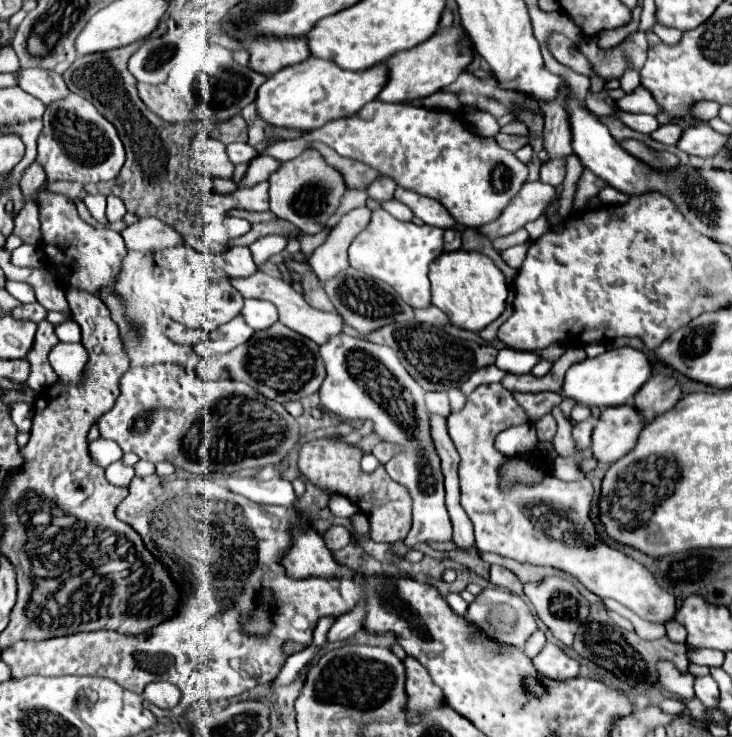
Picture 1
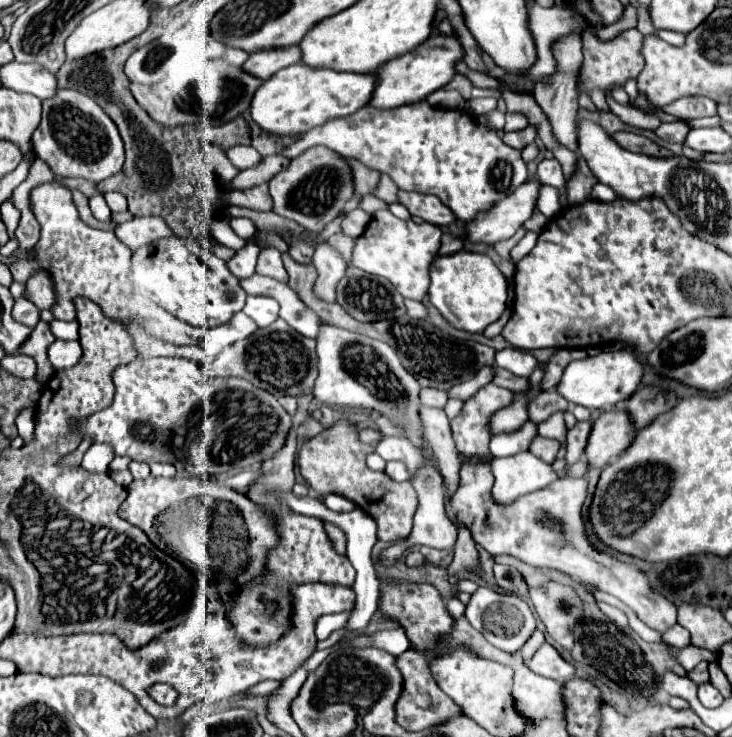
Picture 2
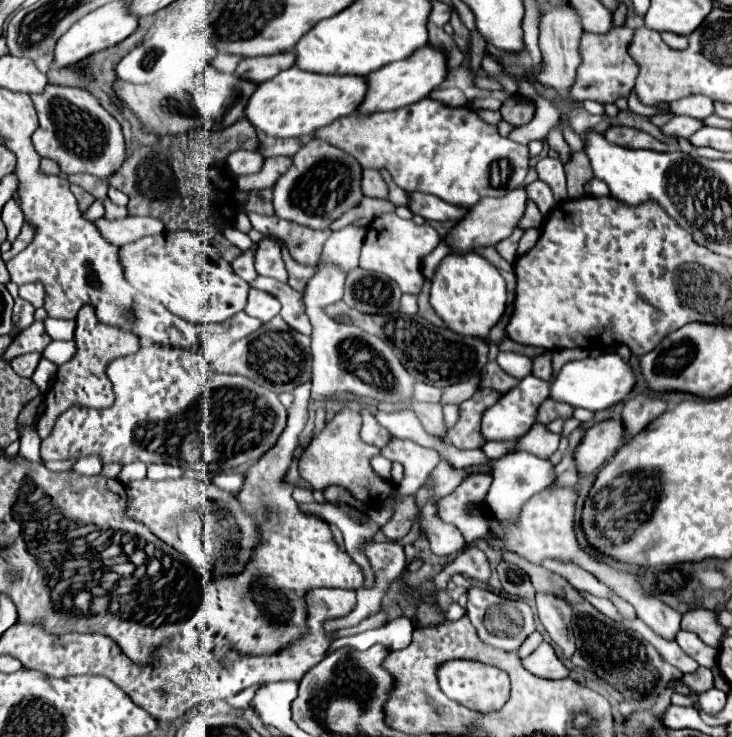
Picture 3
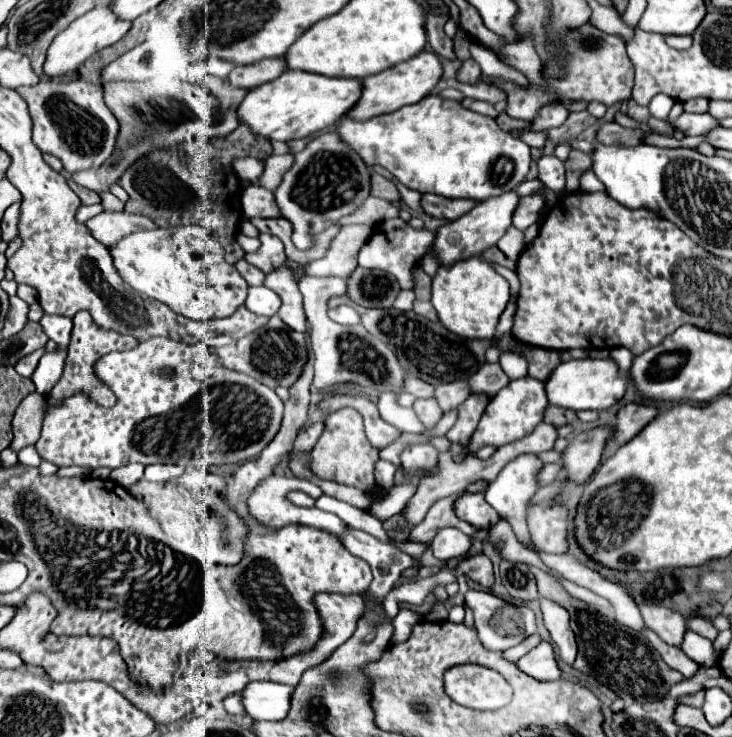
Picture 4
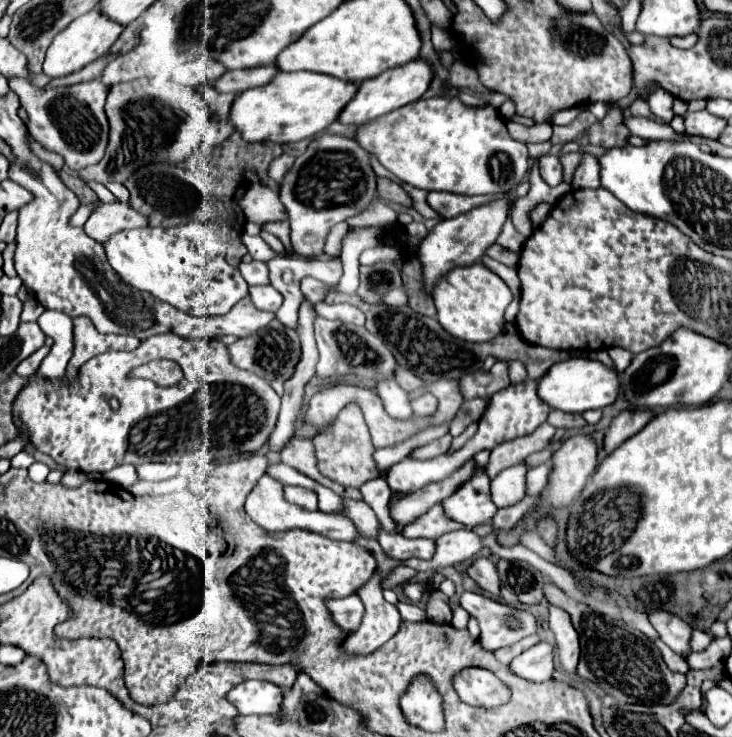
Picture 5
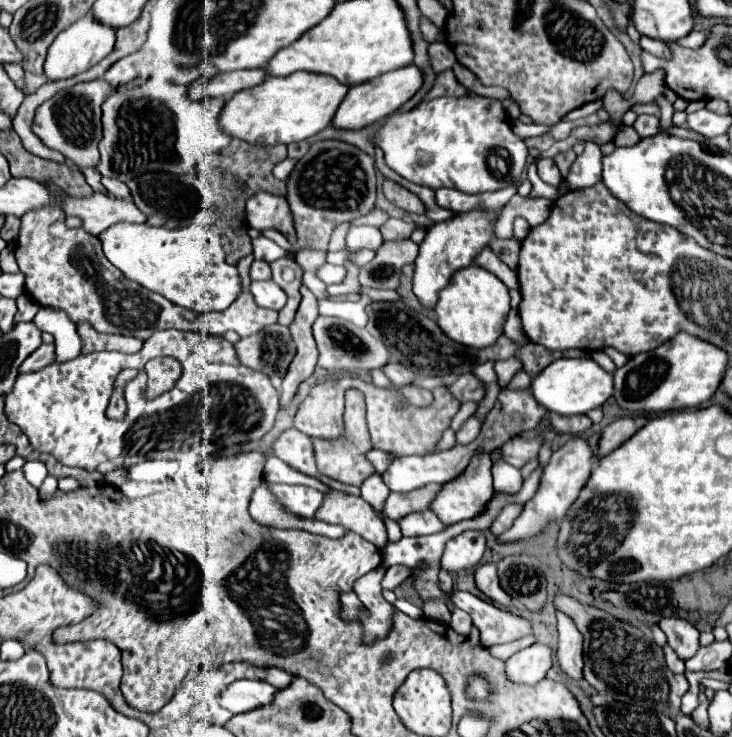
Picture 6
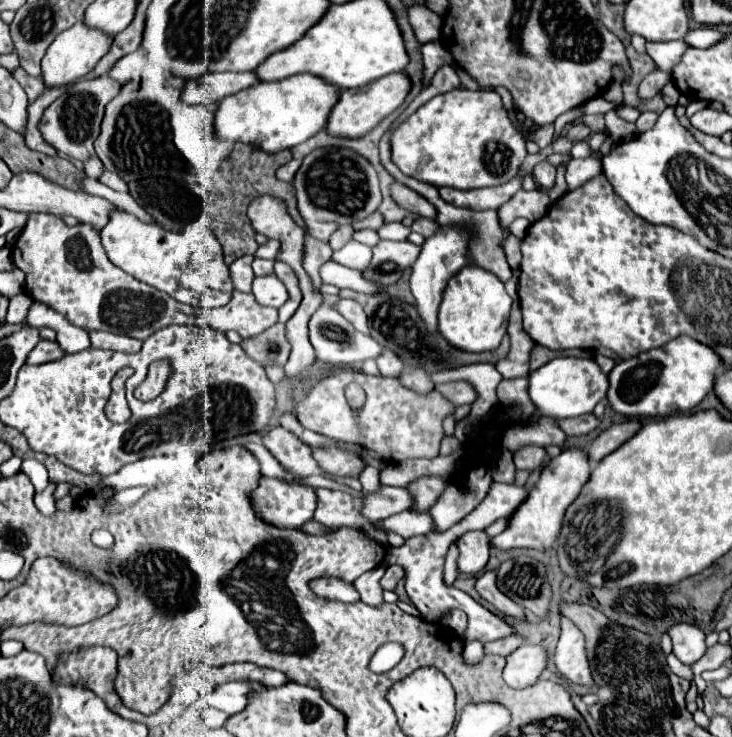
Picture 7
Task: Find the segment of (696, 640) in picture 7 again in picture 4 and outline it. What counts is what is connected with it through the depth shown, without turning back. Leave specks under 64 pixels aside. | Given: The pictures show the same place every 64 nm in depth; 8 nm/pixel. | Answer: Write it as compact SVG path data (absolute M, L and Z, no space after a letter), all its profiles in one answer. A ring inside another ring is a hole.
M638 604L644 624L654 630L664 642L672 644L672 646L680 646L684 632L686 632L686 620L682 614L670 610L670 608L662 608L658 604Z

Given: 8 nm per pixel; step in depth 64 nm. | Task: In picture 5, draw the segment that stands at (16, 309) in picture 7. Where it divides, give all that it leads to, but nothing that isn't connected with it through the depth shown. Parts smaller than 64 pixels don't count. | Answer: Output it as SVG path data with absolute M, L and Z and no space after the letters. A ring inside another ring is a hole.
M28 300L24 302L24 312L22 312L22 322L36 322L40 318L40 314L44 312L44 308L38 304L38 300Z

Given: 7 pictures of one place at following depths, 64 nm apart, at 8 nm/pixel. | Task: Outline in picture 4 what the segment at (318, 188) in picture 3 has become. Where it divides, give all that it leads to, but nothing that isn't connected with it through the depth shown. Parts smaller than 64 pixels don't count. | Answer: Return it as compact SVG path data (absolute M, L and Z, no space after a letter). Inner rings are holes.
M324 132L308 142L308 146L294 154L292 168L284 174L282 184L274 192L282 218L294 226L292 240L296 248L306 250L312 244L312 236L324 232L336 224L342 216L352 214L370 196L370 168L360 156L348 148L334 132Z

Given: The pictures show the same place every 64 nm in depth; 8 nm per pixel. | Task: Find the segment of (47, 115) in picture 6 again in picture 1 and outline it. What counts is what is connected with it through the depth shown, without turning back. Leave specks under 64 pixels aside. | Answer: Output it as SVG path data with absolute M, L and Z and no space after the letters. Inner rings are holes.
M70 94L68 98L46 108L44 130L38 138L36 156L36 162L46 172L46 182L106 182L118 176L124 160L124 146L116 128L88 100L78 94Z

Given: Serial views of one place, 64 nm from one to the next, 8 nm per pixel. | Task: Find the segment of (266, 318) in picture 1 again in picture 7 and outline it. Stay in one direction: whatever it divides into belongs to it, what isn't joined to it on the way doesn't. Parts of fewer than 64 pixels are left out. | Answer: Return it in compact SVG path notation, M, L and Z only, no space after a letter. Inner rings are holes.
M274 274L254 278L252 294L256 296L256 302L260 302L262 306L272 306L272 308L280 308L288 300L288 292L284 284Z

